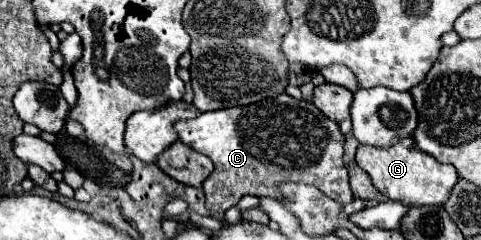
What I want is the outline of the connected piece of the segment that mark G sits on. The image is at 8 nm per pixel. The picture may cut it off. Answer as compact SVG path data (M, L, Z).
M413 137L401 139L397 145L387 149L377 149L371 145L359 145L357 149L357 165L371 177L373 185L391 201L399 201L405 205L443 205L459 175L453 165L443 165L433 159L429 153L421 151Z

